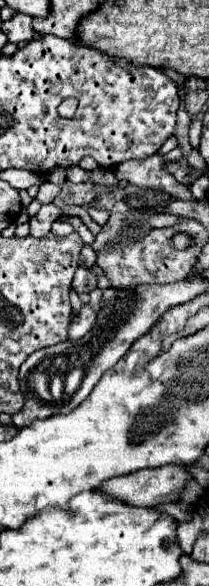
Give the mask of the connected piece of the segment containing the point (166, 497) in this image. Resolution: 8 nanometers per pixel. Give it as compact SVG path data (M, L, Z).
M165 465L109 479L95 491L111 495L111 499L131 503L133 507L157 507L159 503L177 501L187 479L191 479L191 475L183 465Z

